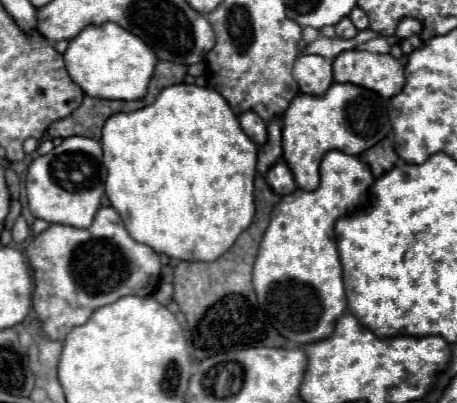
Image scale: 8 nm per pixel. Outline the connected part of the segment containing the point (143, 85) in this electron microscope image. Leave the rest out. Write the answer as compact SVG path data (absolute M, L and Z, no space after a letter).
M114 22L90 24L70 40L64 52L64 62L70 78L90 96L106 100L140 100L148 90L154 66L158 62L154 50L136 34Z

